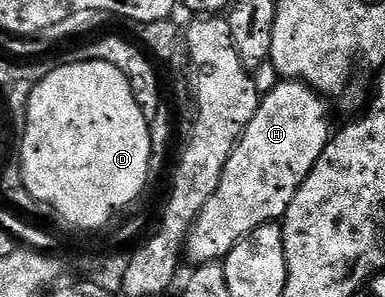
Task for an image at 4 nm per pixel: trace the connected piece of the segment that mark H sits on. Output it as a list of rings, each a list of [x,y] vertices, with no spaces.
[[[280,80],[268,94],[260,97],[253,120],[249,120],[235,151],[225,164],[225,172],[221,176],[221,184],[217,184],[217,192],[209,196],[205,208],[201,208],[197,220],[191,225],[185,254],[192,258],[192,263],[219,262],[226,258],[242,238],[249,236],[253,228],[261,228],[267,222],[279,222],[282,219],[293,196],[297,196],[313,164],[317,164],[321,152],[333,137],[333,125],[331,126],[331,118],[327,115],[326,105],[328,103],[319,91],[311,89],[306,82],[290,80]]]

